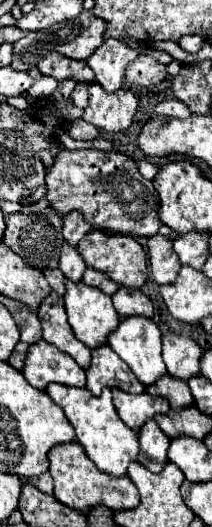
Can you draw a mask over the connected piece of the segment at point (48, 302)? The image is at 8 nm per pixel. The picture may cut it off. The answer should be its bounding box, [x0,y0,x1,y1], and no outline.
[38,292,90,370]

